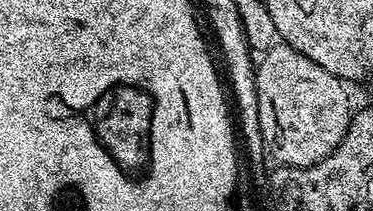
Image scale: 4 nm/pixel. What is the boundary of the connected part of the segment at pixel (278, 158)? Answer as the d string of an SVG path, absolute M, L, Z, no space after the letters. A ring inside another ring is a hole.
M278 41L257 60L254 84L258 90L262 145L269 158L275 159L275 164L294 168L316 165L321 159L328 157L328 153L332 153L336 145L340 145L350 124L352 106L350 107L350 95L346 92L347 84L328 73L328 69L320 69L316 61L308 61L304 53L292 49L285 41Z

